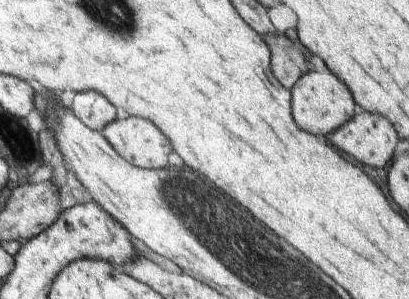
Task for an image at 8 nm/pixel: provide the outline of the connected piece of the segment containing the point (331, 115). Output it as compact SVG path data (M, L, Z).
M330 71L306 72L291 89L291 110L300 129L328 137L358 113L350 90Z

